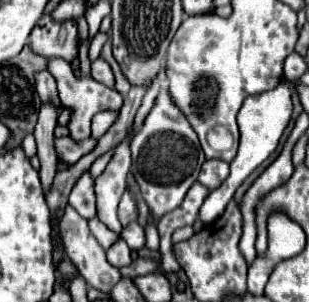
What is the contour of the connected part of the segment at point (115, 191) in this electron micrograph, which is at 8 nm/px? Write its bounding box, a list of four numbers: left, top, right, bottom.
[95,127,133,233]

